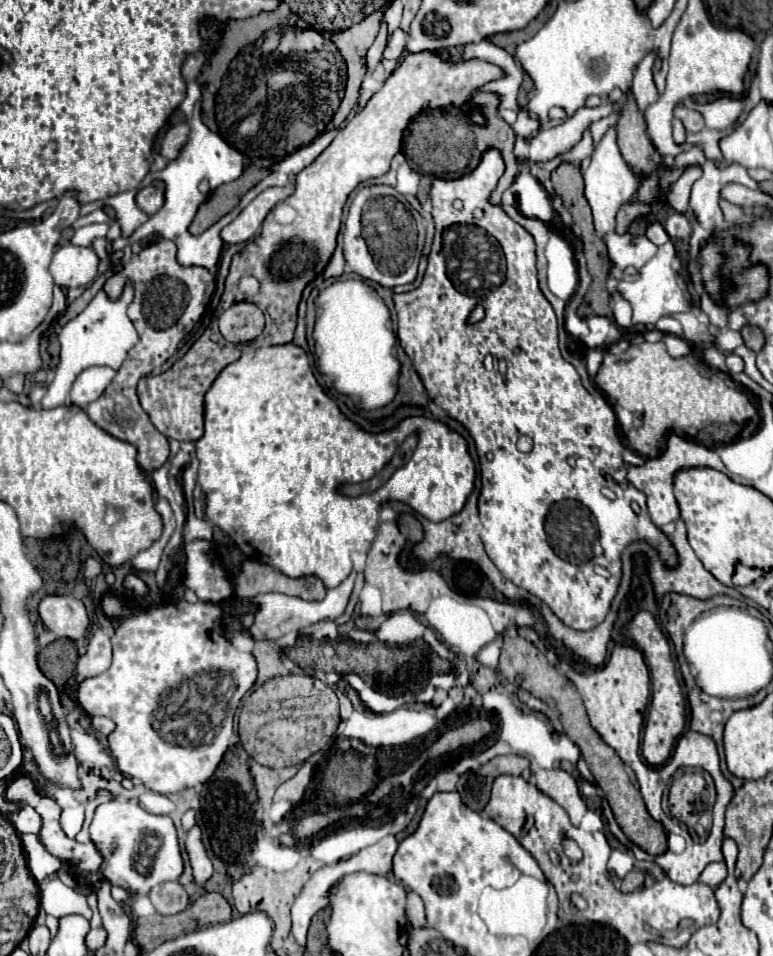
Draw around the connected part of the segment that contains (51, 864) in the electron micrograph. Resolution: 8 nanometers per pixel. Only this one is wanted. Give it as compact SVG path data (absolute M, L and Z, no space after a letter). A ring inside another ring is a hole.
M20 833L20 841L22 841L24 855L26 855L28 871L30 871L32 879L36 883L42 883L44 879L48 879L48 877L52 877L52 875L58 873L62 861L58 857L54 857L52 853L48 853L44 849L44 845L38 841L36 835Z

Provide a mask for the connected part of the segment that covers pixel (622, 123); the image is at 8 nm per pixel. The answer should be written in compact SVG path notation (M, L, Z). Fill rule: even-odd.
M628 93L620 109L620 119L616 123L616 135L618 135L618 147L624 159L636 173L650 175L654 171L652 167L660 167L662 163L660 155L656 153L652 141L646 137L644 115L640 113L632 93Z

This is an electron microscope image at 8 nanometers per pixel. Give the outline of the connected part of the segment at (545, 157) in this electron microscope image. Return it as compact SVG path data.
M604 101L600 107L582 107L572 117L568 117L564 123L540 131L530 141L530 159L536 163L546 163L554 157L560 157L568 153L584 135L584 131L592 125L592 121L598 121L602 117L608 117L612 113L612 105Z

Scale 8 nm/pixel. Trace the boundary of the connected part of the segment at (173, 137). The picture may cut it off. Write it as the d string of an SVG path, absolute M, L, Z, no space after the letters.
M180 123L180 125L174 125L166 131L166 137L162 141L162 155L166 159L174 159L174 153L178 153L178 149L182 147L182 141L186 141L186 133L188 133L188 125L186 123Z

